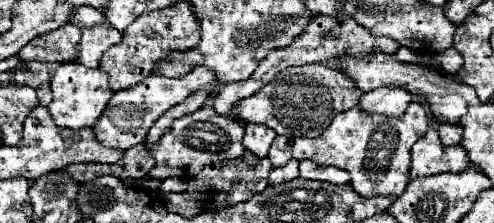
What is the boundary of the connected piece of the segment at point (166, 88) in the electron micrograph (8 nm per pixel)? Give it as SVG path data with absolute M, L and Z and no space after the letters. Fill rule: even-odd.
M197 66L197 68L193 68L193 72L189 72L185 78L179 78L179 80L177 78L149 76L145 82L141 82L139 86L133 86L131 90L115 92L113 98L109 100L107 108L103 110L101 118L93 126L97 142L101 142L107 148L121 150L121 152L133 148L135 144L145 142L149 128L163 112L167 112L171 106L183 102L187 96L191 96L195 90L199 90L205 84L217 86L219 82L211 70L207 70L205 66Z

